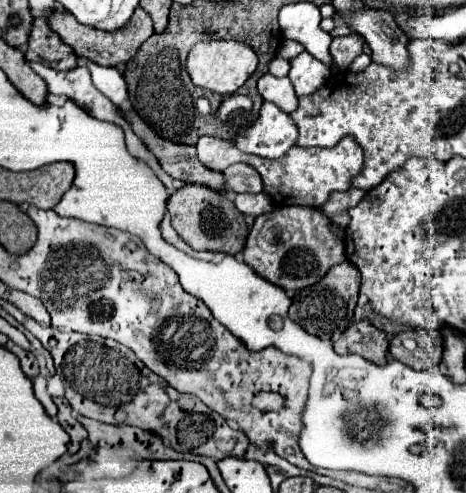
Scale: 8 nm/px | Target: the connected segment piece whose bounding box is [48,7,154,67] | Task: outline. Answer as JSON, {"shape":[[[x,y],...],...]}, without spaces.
{"shape":[[[138,7],[138,9],[134,11],[130,23],[128,23],[122,31],[114,31],[114,33],[106,33],[106,31],[98,31],[98,29],[94,29],[94,27],[82,25],[82,23],[78,23],[70,13],[64,13],[64,15],[62,15],[62,11],[52,13],[52,15],[48,17],[48,23],[50,23],[50,27],[62,37],[62,41],[68,43],[68,45],[74,49],[74,53],[76,53],[78,57],[86,57],[86,59],[90,59],[90,61],[94,61],[94,63],[98,63],[98,65],[108,65],[108,67],[126,65],[126,63],[132,59],[132,55],[138,53],[138,47],[154,33],[152,19],[150,19],[150,15],[148,15],[142,7]]]}

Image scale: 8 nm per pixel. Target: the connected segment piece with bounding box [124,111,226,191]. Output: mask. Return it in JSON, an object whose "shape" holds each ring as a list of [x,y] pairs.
{"shape":[[[128,111],[124,117],[130,121],[134,133],[148,145],[148,149],[156,155],[160,161],[162,169],[174,177],[180,179],[182,183],[198,183],[206,185],[212,191],[224,191],[224,175],[220,171],[212,171],[206,165],[202,165],[196,157],[196,149],[192,145],[182,145],[182,143],[170,143],[150,131],[150,127],[134,113]]]}

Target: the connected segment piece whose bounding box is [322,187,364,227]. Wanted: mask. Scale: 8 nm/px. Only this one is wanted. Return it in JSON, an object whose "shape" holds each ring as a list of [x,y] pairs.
{"shape":[[[354,187],[348,191],[342,191],[342,193],[334,193],[334,195],[330,195],[328,203],[322,207],[322,213],[336,225],[346,227],[348,225],[348,209],[354,207],[356,203],[360,203],[362,197],[364,197],[364,191],[354,189]]]}

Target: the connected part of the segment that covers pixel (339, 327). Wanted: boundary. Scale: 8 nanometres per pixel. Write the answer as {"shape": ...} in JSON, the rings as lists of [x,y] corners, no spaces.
{"shape":[[[346,259],[344,263],[330,267],[330,271],[322,277],[322,281],[304,287],[294,295],[290,305],[290,319],[296,321],[304,331],[320,339],[338,341],[338,337],[344,333],[344,329],[350,325],[354,317],[358,291],[360,291],[360,271]]]}

